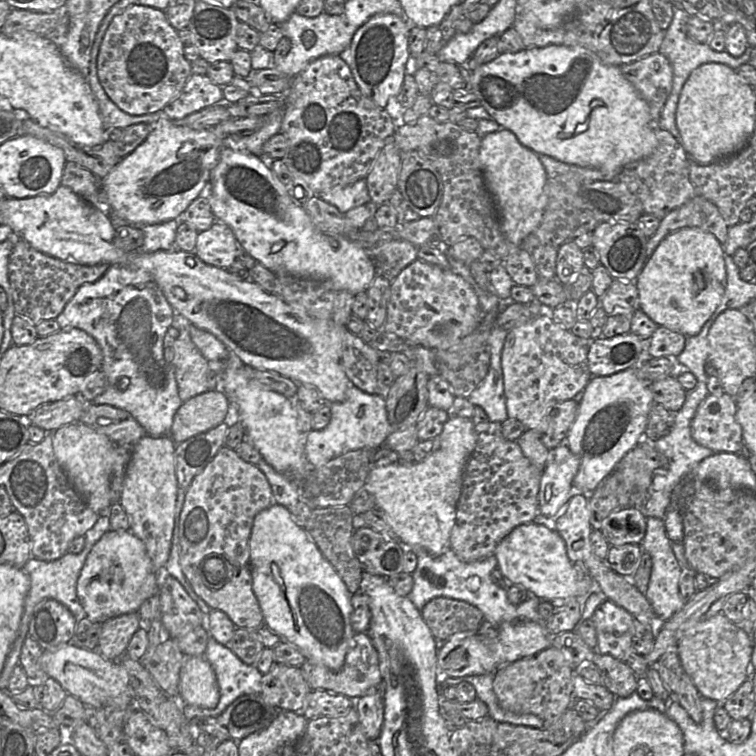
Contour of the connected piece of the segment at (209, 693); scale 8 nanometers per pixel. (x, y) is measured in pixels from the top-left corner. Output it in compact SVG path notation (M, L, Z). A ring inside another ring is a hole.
M204 656L186 657L180 670L179 696L187 705L214 709L220 699L215 672Z

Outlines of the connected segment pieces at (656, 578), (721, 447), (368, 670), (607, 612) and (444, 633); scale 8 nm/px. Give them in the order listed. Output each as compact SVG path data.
M648 517L646 519L645 536L640 543L642 551L649 553L652 559L650 581L645 596L651 604L655 614L662 621L670 619L685 605L679 592L679 581L683 570L674 554L672 543L673 542L670 541L666 534L664 519Z
M708 394L691 421L693 440L714 453L742 453L743 430L736 420L736 411L731 395Z
M364 632L355 634L353 637L352 645L346 654L341 670L332 671L316 661L309 660L306 660L300 669L303 678L312 691L321 690L342 694L354 701L354 703L368 692L381 689L382 678L379 669L378 653L367 633Z
M606 599L592 617L597 633L597 649L601 654L626 662L631 655L634 618L624 608Z
M434 598L420 612L436 641L447 641L464 632L478 632L488 625L476 606L451 598Z

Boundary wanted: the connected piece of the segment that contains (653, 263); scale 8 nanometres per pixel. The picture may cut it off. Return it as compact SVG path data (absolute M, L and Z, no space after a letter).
M684 227L666 237L645 262L635 280L639 309L657 325L683 334L698 334L722 301L726 288L726 269L723 246L717 238L697 227Z

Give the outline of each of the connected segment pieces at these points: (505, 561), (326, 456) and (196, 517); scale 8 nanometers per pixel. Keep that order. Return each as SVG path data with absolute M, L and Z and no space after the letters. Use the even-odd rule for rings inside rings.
M530 522L514 528L497 545L494 554L505 579L550 602L577 597L577 573L567 556L566 544L555 529Z
M352 385L346 391L345 400L330 404L330 408L329 425L323 430L312 430L306 434L305 454L312 467L321 467L349 451L377 449L392 433L386 400L382 395L368 394Z
M223 446L205 469L194 477L185 493L179 522L182 572L196 595L212 610L220 610L227 614L236 628L257 630L264 624L253 591L249 540L256 515L274 503L271 485L264 473L226 446Z

